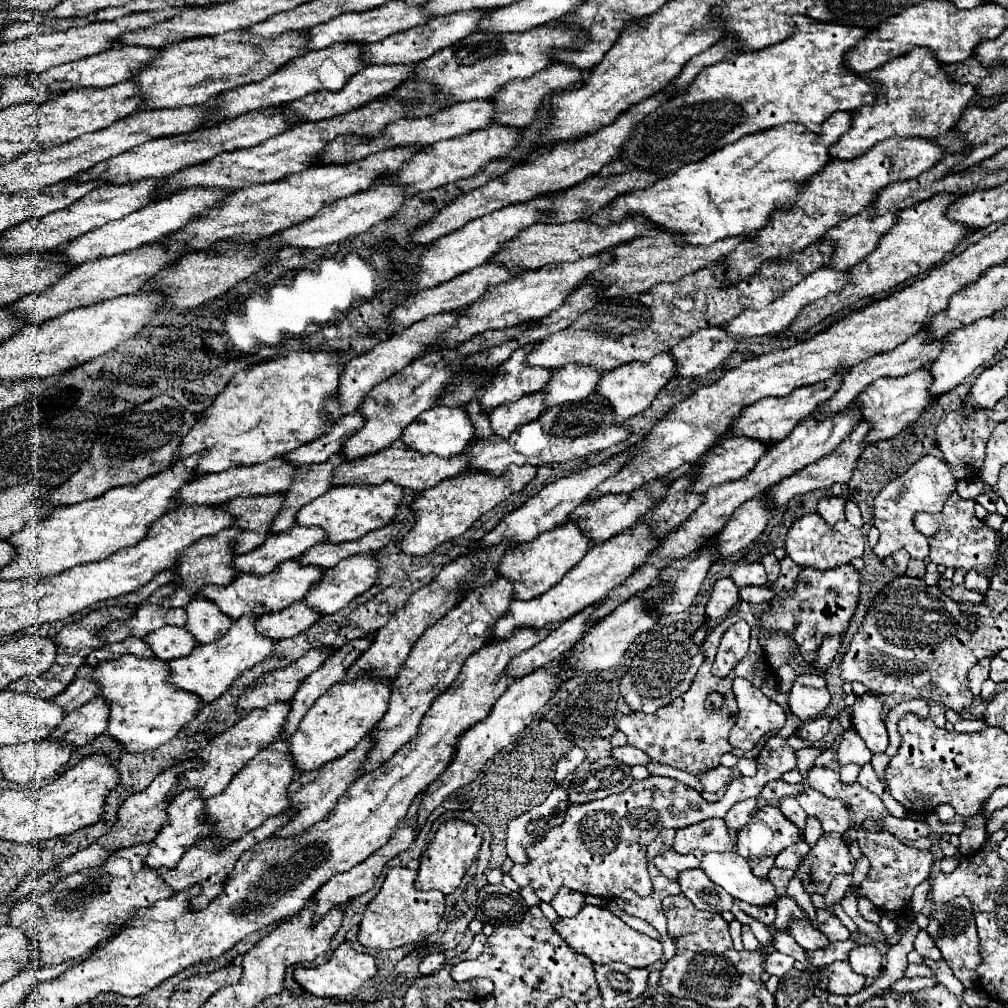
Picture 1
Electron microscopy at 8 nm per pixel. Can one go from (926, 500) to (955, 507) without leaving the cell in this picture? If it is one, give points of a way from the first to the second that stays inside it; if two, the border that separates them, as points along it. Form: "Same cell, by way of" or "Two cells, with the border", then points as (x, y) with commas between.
Two cells, with the border (930, 556), (927, 538), (914, 526), (915, 515), (918, 512), (940, 513), (949, 495), (956, 492)

